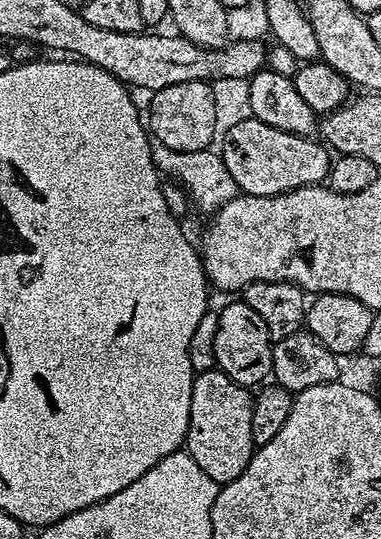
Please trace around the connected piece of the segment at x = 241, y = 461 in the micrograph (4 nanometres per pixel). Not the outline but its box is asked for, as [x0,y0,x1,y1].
[185,369,252,485]

